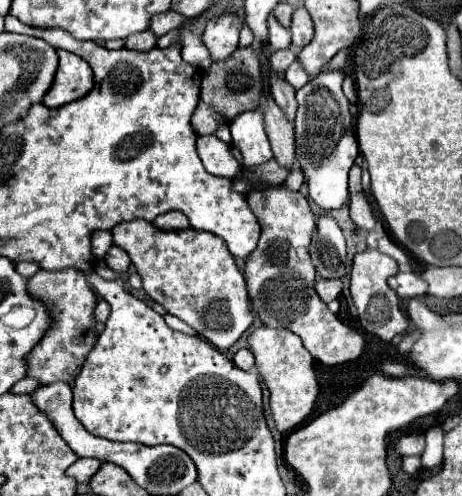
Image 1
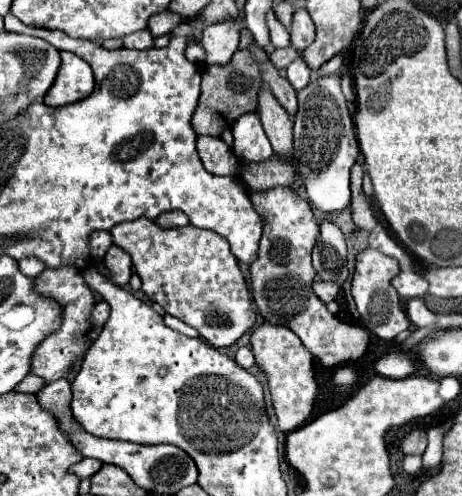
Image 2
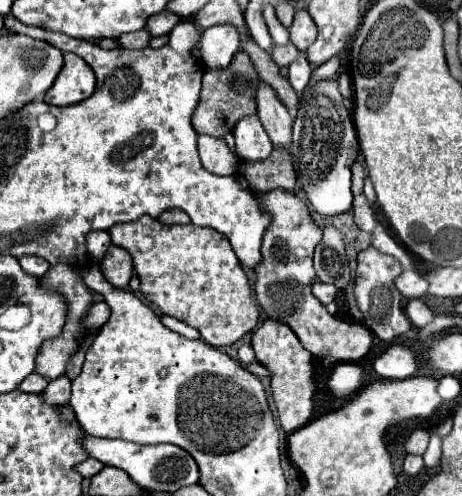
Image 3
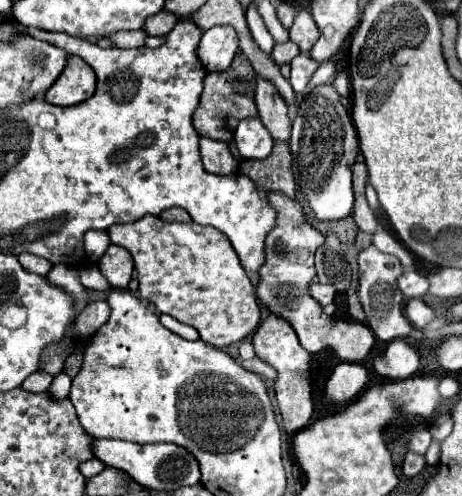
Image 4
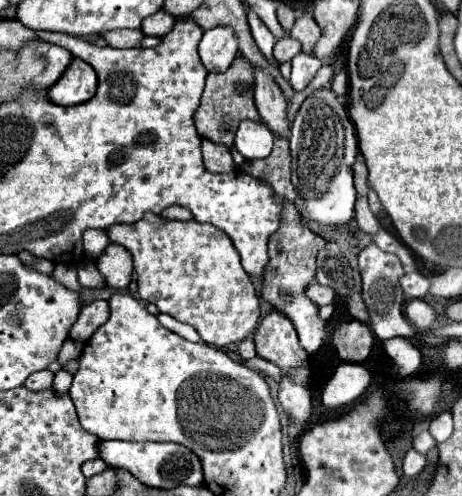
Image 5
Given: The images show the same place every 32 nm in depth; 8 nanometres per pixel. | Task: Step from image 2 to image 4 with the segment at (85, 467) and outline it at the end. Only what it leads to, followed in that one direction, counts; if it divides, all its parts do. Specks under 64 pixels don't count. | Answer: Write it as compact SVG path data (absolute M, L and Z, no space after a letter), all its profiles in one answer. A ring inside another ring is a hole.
M90 458L90 460L86 460L86 462L80 464L80 472L82 472L84 478L92 478L92 476L96 476L102 468L104 468L104 464L102 464L100 460L96 460L96 458Z

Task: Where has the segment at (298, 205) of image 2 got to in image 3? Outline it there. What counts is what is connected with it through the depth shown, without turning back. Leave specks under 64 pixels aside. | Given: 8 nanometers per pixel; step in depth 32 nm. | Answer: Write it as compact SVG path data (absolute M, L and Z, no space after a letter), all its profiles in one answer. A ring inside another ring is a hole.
M282 188L258 194L260 208L272 216L272 222L262 240L262 260L256 264L254 294L260 310L266 318L282 322L294 330L302 346L314 356L322 358L324 366L338 362L360 360L372 344L372 334L362 324L348 324L334 318L326 306L312 294L312 280L316 276L312 268L314 246L322 240L322 230L312 220L312 214L302 198Z

